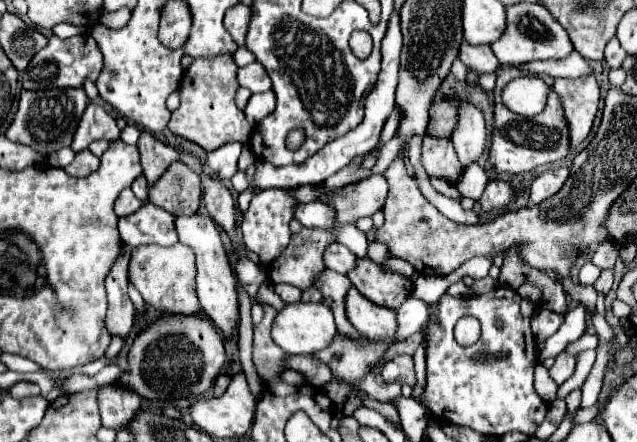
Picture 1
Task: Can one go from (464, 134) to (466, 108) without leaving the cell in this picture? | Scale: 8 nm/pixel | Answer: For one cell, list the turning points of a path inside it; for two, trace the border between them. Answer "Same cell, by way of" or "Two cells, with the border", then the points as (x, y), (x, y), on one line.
Same cell, by way of (466, 121)

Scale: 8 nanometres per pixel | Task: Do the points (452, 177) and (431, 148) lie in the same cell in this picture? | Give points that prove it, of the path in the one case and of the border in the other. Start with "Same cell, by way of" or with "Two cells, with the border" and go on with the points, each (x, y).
Same cell, by way of (443, 162)

